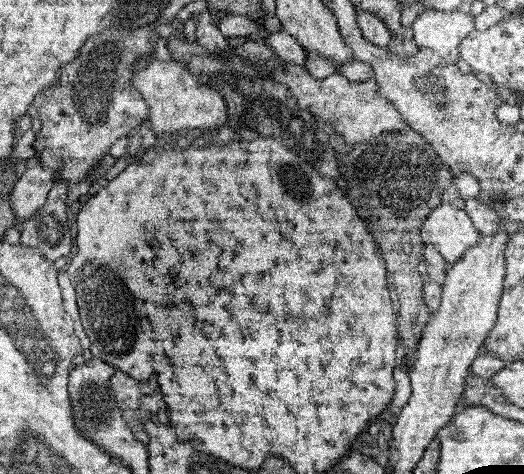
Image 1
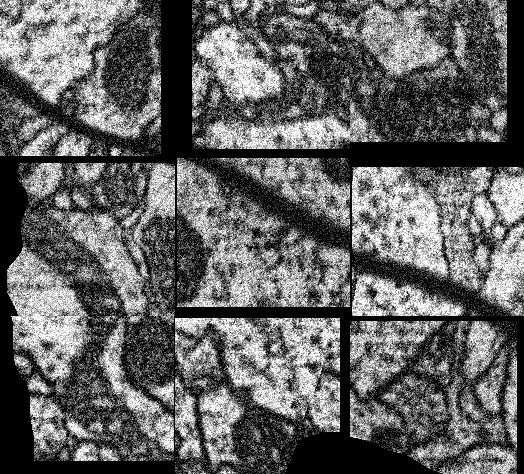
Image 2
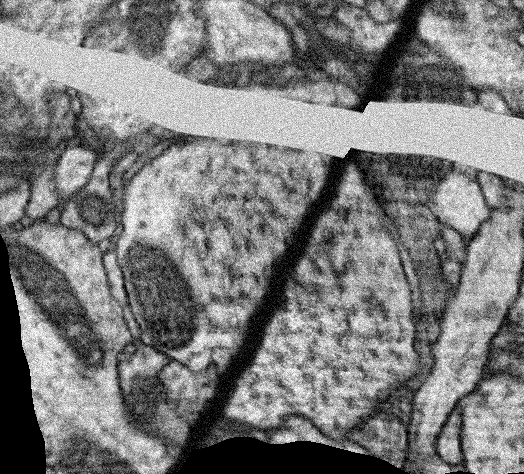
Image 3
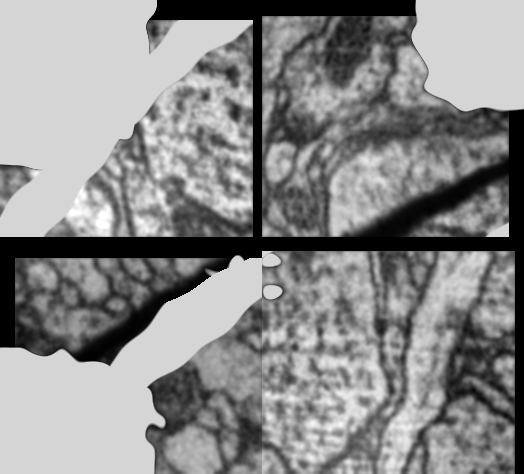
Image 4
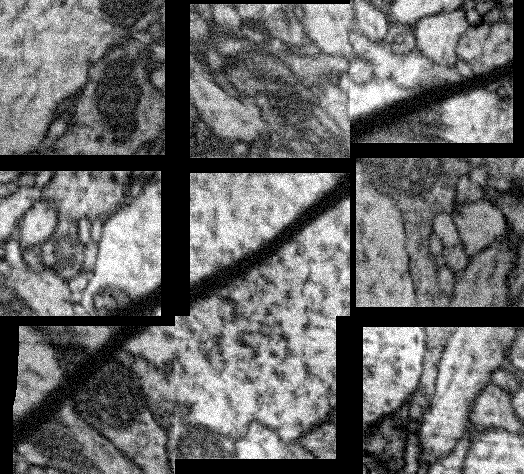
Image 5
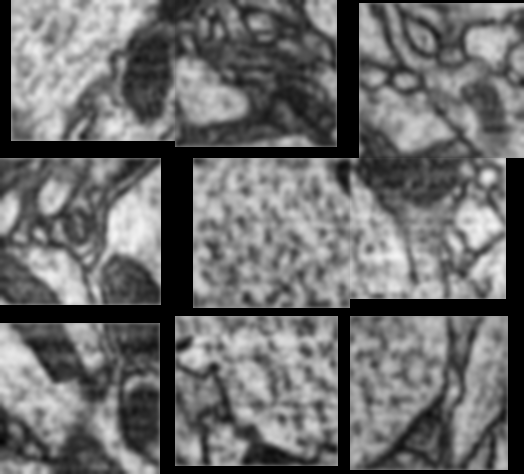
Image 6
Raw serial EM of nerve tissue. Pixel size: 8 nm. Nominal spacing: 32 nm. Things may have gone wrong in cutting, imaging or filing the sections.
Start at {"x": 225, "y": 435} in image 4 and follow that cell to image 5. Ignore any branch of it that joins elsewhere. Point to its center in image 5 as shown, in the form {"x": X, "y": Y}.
{"x": 521, "y": 215}

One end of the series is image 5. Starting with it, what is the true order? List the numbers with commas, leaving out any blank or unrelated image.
5, 2, 6, 1, 3, 4

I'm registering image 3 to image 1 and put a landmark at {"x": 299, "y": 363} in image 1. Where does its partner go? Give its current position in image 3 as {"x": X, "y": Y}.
{"x": 310, "y": 330}

